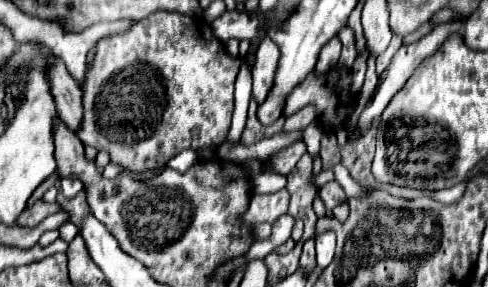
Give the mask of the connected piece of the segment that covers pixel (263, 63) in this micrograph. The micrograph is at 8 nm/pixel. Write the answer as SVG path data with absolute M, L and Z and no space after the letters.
M266 36L258 50L256 50L256 62L252 68L252 96L262 102L272 86L274 80L274 72L278 66L278 58L280 58L280 50L278 46Z

